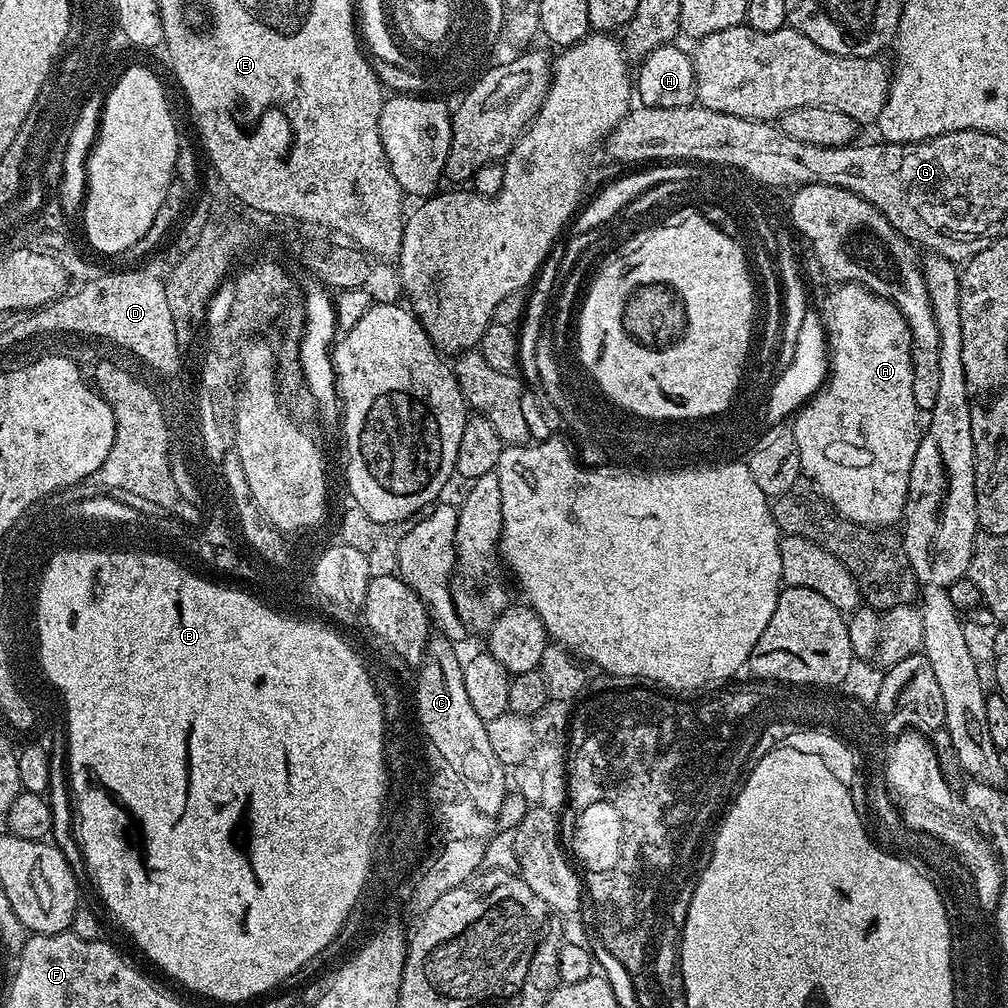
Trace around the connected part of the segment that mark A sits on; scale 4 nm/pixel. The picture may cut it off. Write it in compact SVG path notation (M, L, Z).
M837 283L836 288L824 300L824 305L818 308L821 322L824 324L825 338L828 350L828 373L826 387L816 392L810 402L804 404L790 427L794 438L798 442L798 458L800 459L801 473L810 481L813 488L847 520L855 524L867 524L873 530L884 530L901 519L904 514L904 503L908 497L910 486L910 466L914 466L914 454L918 450L922 430L916 421L918 409L914 402L914 374L912 373L912 328L910 321L901 314L896 304L891 304L886 298L874 294L862 284Z

